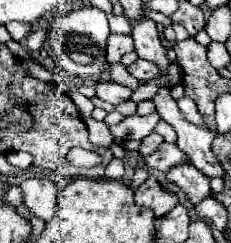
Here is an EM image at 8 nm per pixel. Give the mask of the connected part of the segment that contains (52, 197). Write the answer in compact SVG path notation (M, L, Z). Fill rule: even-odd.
M26 178L20 186L24 192L24 204L30 212L48 222L58 206L54 182L48 178Z

